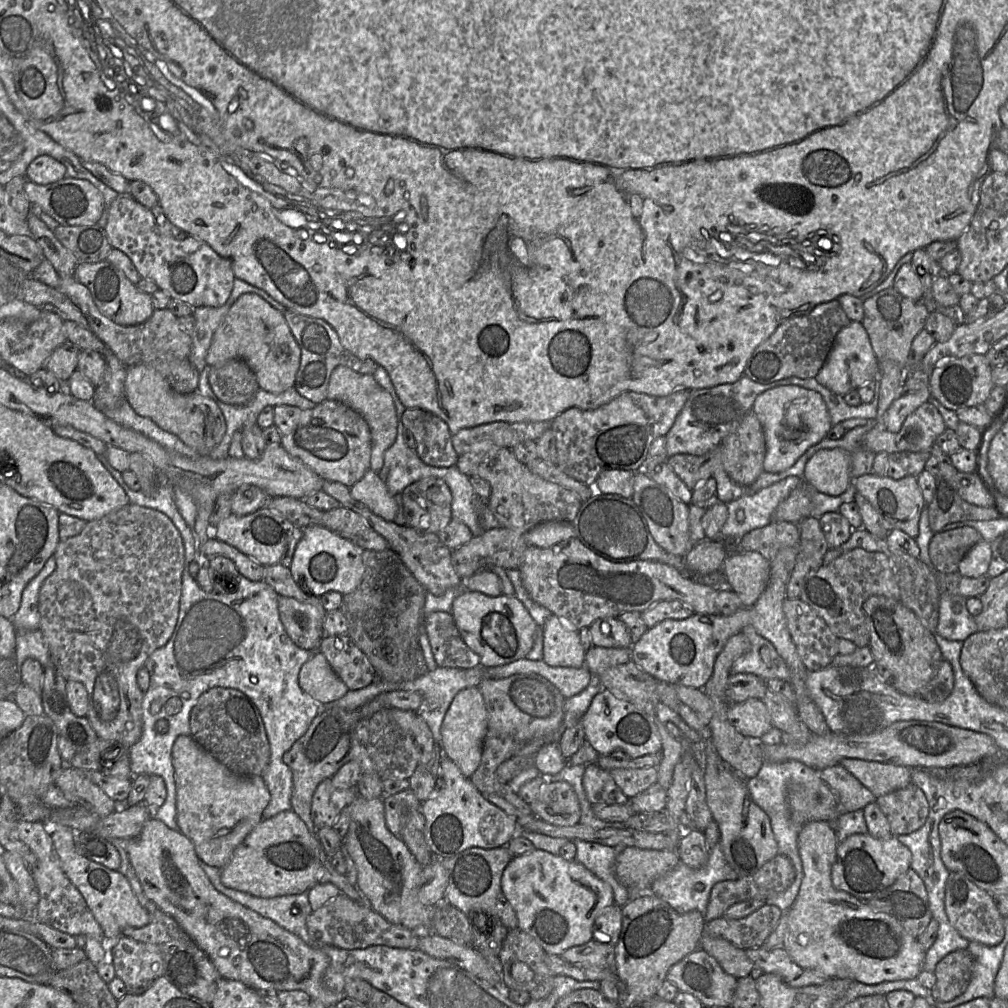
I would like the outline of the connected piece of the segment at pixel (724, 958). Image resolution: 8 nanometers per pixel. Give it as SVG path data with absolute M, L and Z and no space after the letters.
M704 931L700 939L700 948L714 957L723 970L736 979L750 975L755 968L746 950L736 947L723 938L705 935Z

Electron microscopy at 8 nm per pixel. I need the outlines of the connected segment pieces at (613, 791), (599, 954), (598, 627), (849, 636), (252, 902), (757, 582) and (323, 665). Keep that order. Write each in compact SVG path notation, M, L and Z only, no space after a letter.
M595 763L586 765L583 787L591 804L623 805L629 801L609 771L601 769Z
M592 938L586 944L565 950L560 957L570 963L614 969L616 946Z
M605 617L589 627L592 645L605 648L631 648L633 641L626 625L617 617Z
M855 548L840 555L828 565L809 572L802 584L799 599L808 604L838 637L852 641L857 647L869 646L869 623L863 603L870 596L881 595L900 601L900 590L889 556Z
M212 866L210 868L203 869L204 873L207 875L210 882L212 883L212 885L217 891L227 896L231 900L238 902L241 905L257 912L261 916L271 919L279 926L284 928L285 930L297 935L304 942L310 945L316 946L311 942L311 939L308 936L307 927L306 927L306 918L312 912L312 909L308 900L307 891L304 891L301 894L283 895L283 896L276 896L271 898L256 897L245 892L241 892L241 891L237 891L237 890L233 890L225 887L221 883L220 870L221 869L218 869Z
M756 551L729 553L721 571L745 608L756 603L770 577L769 562Z
M320 651L312 653L302 665L298 682L300 688L320 704L332 703L349 690Z

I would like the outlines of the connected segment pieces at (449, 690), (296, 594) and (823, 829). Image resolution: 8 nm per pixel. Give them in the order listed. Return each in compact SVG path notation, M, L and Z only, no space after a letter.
M482 666L470 669L438 667L411 683L403 690L412 690L422 696L422 704L416 712L428 724L436 743L441 743L441 727L457 694L470 687L478 687L484 679Z
M283 565L265 566L264 581L272 586L279 596L292 597L300 602L311 604L324 621L327 611L321 604L320 597L305 593L300 583L295 580L289 567Z
M811 821L801 828L798 851L803 879L797 898L786 911L788 929L782 947L802 969L816 971L828 978L849 979L868 985L917 978L923 969L926 954L917 939L908 934L894 917L876 912L854 896L834 888L831 869L836 859L837 845L833 825L829 822Z

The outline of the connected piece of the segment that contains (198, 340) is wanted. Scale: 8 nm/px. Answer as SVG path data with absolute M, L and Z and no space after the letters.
M234 281L233 288L234 287L235 289L224 305L220 307L200 306L193 308L192 314L195 319L195 325L190 333L192 345L189 359L199 372L201 372L206 365L206 355L215 331L220 326L230 307L240 295L244 293L254 293L262 297L281 313L288 309L264 290L250 285L247 282Z

